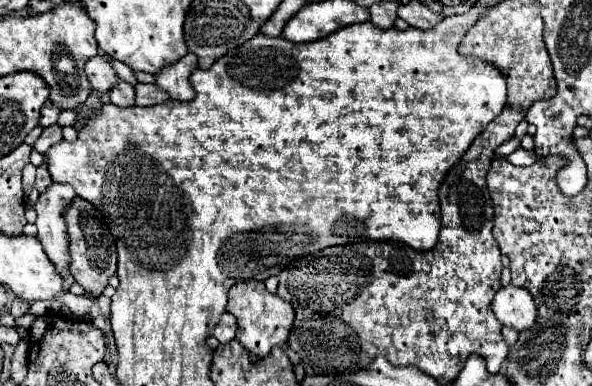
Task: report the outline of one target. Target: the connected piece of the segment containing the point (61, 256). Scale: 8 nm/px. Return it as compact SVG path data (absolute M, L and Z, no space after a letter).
M51 183L49 191L39 195L35 203L37 211L37 239L43 245L45 255L57 267L57 273L63 277L63 291L75 283L73 275L69 273L69 235L65 225L65 211L75 199L75 191L69 185Z

